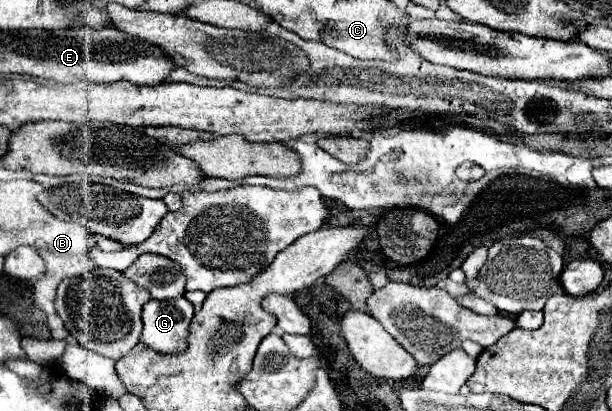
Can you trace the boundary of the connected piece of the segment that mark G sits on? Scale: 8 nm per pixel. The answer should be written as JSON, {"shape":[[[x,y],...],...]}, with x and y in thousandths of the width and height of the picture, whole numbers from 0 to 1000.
{"shape":[[[291,723],[291,727],[275,727],[275,732],[258,732],[258,727],[245,727],[235,742],[232,757],[232,781],[235,781],[235,800],[232,800],[232,820],[229,830],[258,854],[258,859],[294,859],[304,849],[307,839],[307,815],[310,815],[310,781],[317,771],[317,742],[304,727],[304,723]]]}

